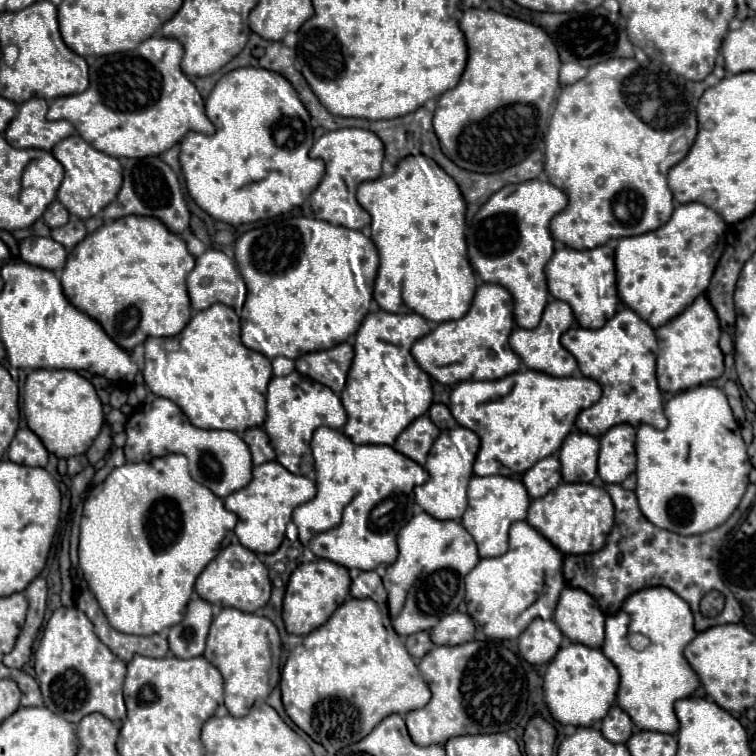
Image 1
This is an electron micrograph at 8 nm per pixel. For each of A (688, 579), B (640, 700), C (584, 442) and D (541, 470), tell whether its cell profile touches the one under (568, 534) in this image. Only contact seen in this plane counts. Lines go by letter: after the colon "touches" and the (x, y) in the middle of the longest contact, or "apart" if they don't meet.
A: touches (609, 531)
B: apart
C: touches (580, 482)
D: touches (548, 492)

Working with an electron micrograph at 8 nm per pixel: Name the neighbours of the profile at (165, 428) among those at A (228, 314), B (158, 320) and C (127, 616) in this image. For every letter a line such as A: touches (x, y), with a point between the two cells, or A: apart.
A: touches (194, 424)
B: apart
C: touches (188, 470)

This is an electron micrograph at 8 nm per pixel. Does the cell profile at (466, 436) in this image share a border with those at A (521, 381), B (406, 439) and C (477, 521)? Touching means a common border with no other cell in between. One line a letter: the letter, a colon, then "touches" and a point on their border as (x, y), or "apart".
A: touches (479, 443)
B: touches (430, 448)
C: touches (466, 496)

